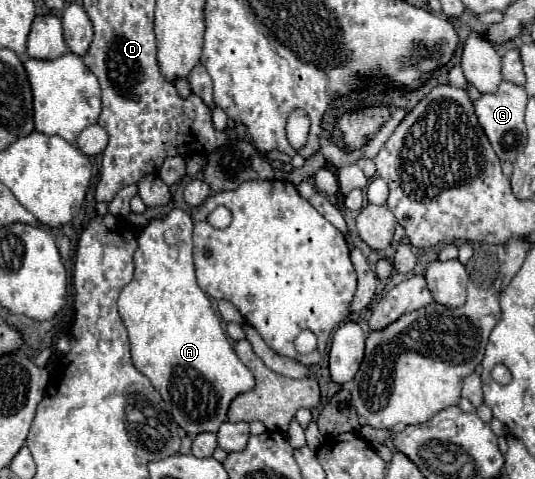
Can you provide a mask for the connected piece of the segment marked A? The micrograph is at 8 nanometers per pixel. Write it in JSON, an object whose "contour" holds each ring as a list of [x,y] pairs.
{"contour":[[[173,209],[163,219],[153,219],[143,229],[143,233],[137,239],[137,251],[133,255],[135,275],[119,295],[119,315],[129,333],[131,359],[135,369],[149,377],[153,387],[161,393],[163,401],[167,403],[167,409],[171,411],[173,419],[189,435],[197,435],[203,431],[215,433],[219,425],[227,419],[227,407],[231,399],[243,391],[251,391],[251,387],[255,387],[255,379],[235,355],[233,345],[225,337],[207,295],[199,289],[195,281],[191,235],[191,217],[181,209]]]}

